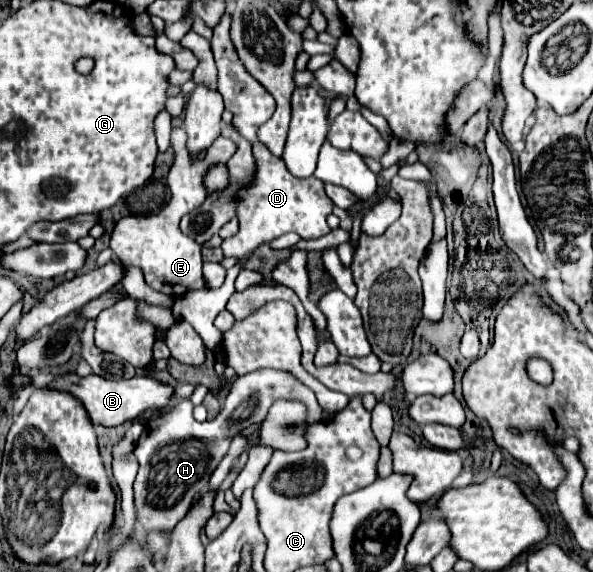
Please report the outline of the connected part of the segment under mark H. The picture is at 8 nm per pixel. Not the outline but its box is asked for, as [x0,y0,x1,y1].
[134,369,322,533]

